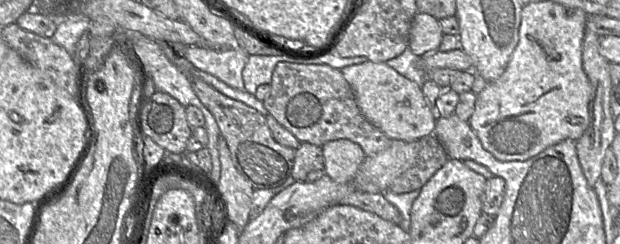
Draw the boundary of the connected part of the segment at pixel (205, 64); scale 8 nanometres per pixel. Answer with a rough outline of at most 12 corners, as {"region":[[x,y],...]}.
{"region":[[187,46],[197,69],[246,91],[249,54],[239,46]]}

